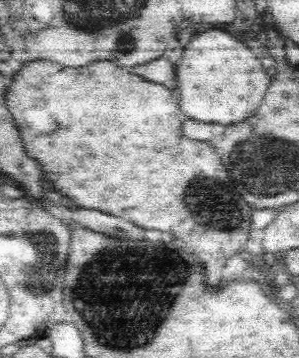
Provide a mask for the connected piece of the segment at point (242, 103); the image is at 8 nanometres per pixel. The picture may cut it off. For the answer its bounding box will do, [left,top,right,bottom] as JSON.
[177,29,269,125]

